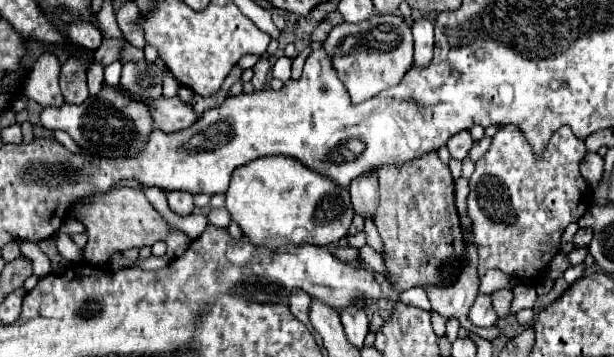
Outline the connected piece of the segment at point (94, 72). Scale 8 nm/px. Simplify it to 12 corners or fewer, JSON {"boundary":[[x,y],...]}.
{"boundary":[[100,62],[88,66],[90,94],[104,86],[104,66]]}

